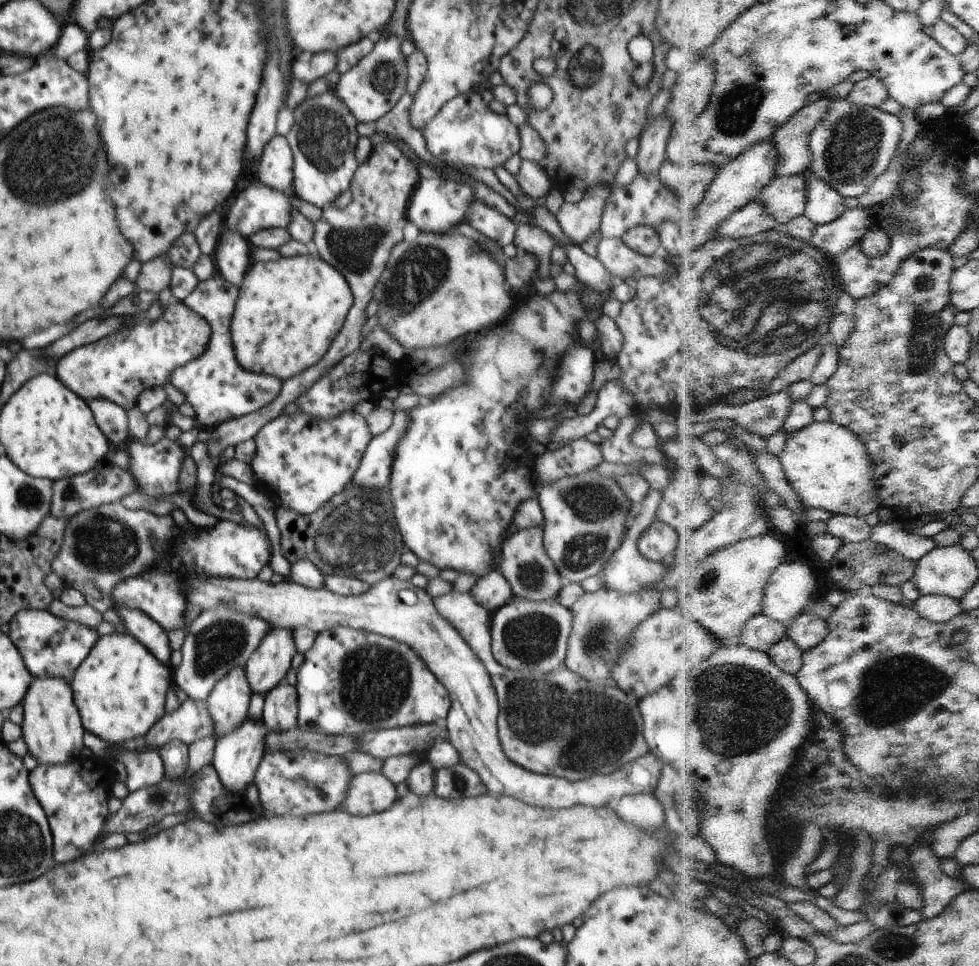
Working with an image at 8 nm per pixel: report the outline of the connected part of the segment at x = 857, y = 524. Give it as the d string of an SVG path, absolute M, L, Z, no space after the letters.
M834 515L826 523L828 532L841 538L846 545L870 539L875 529L864 518L854 515Z

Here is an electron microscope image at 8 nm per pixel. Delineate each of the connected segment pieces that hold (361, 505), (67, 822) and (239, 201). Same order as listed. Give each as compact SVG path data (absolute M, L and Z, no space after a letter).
M352 483L311 515L298 515L297 512L282 508L276 509L275 512L277 526L281 532L282 554L290 563L309 560L323 575L336 575L342 572L348 578L358 577L371 586L392 576L394 569L401 564L400 559L406 548L393 515L393 504L387 488L382 491L370 491L356 488Z
M78 756L74 761L61 765L38 764L29 772L32 792L48 816L56 862L76 860L94 848L104 823L110 818L108 800L116 778L112 765L98 756Z
M260 184L236 194L224 229L236 229L246 238L274 227L286 229L292 222L294 193Z

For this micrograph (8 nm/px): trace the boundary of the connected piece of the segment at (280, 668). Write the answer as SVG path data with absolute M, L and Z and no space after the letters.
M273 628L262 639L244 668L253 694L266 696L274 687L285 682L296 652L292 630Z

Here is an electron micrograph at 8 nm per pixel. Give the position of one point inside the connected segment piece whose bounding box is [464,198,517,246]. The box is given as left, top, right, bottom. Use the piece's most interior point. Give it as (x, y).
(495, 226)

